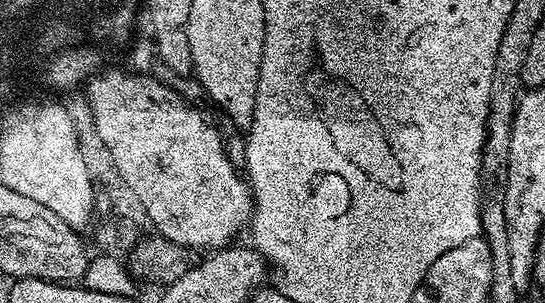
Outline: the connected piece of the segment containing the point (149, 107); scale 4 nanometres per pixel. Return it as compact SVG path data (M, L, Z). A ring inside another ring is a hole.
M127 70L127 72L106 72L103 71L101 74L95 74L93 75L88 83L85 85L84 91L86 90L86 93L84 93L84 99L89 104L92 112L92 118L95 120L95 126L96 126L96 132L100 136L100 139L106 147L108 148L108 152L111 155L111 162L114 164L114 171L116 173L117 179L122 179L121 182L125 188L128 190L132 190L132 194L134 195L134 199L138 201L140 206L142 207L142 212L144 213L145 219L150 219L152 223L154 223L153 231L157 233L157 235L164 237L165 240L171 240L174 244L179 244L180 246L184 246L185 248L191 249L191 250L199 250L198 248L206 248L205 250L217 250L220 248L229 248L231 247L232 242L237 241L234 240L238 236L238 231L245 229L247 225L249 225L250 218L254 214L254 195L250 192L250 186L249 183L243 175L241 171L238 172L236 169L234 169L234 164L232 161L230 161L230 156L228 153L226 153L226 148L224 145L222 145L222 136L220 133L217 132L216 129L213 128L212 125L209 124L208 121L205 120L204 117L201 116L200 113L197 112L197 107L191 106L178 92L173 92L172 89L170 89L169 83L163 82L161 84L158 80L153 80L153 75L150 74L135 74L133 71Z

